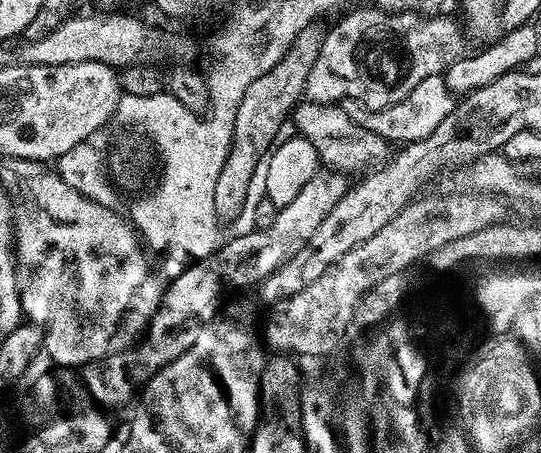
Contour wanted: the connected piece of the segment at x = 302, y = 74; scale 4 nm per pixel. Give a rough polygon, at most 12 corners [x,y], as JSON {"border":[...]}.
{"border":[[301,30],[237,106],[235,148],[213,200],[243,209],[263,148],[304,99],[321,32]]}

